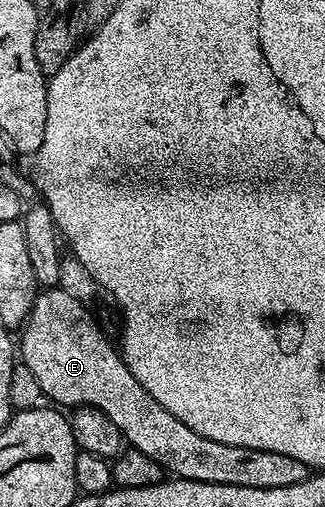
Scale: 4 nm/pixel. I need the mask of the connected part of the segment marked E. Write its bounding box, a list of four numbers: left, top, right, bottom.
[17,287,309,489]

